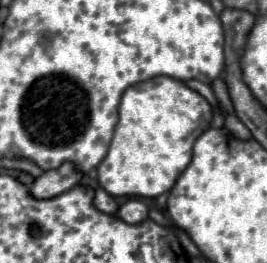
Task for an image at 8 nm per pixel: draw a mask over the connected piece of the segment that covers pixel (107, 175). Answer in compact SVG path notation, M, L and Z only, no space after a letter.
M156 76L126 88L120 100L118 124L114 128L108 154L100 162L100 186L116 198L156 198L168 192L190 164L194 140L210 126L210 122L210 104L180 80Z

